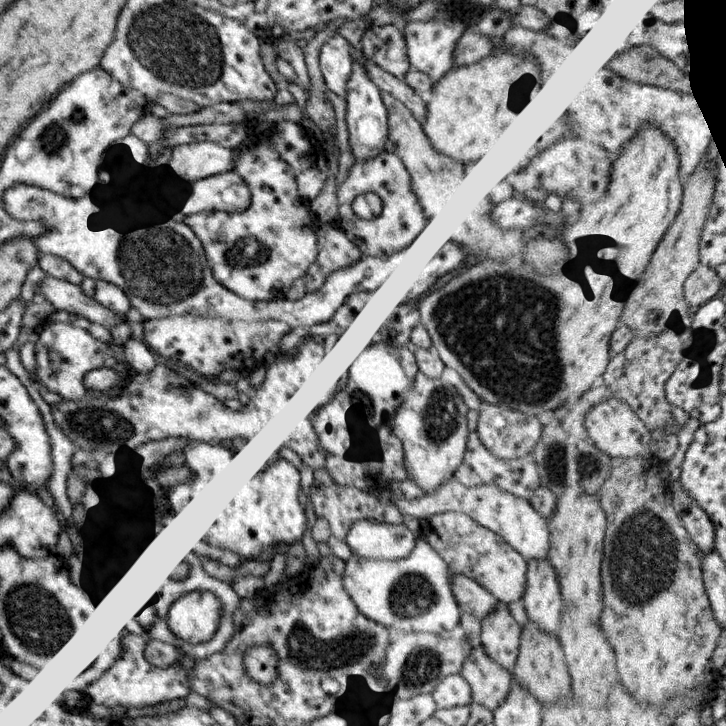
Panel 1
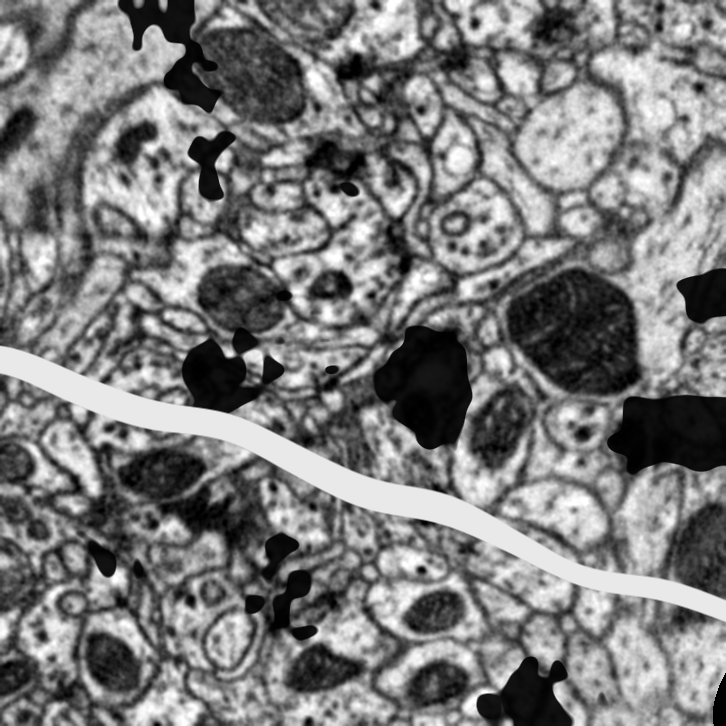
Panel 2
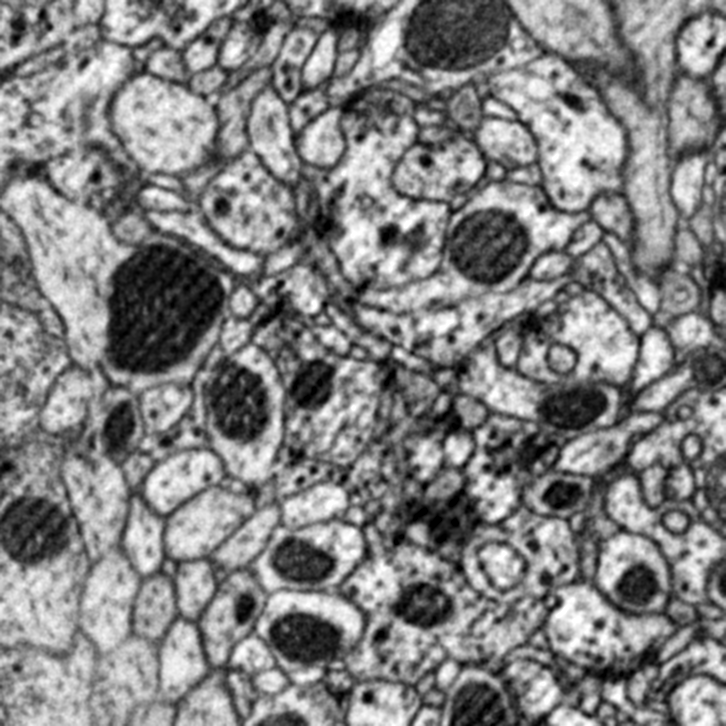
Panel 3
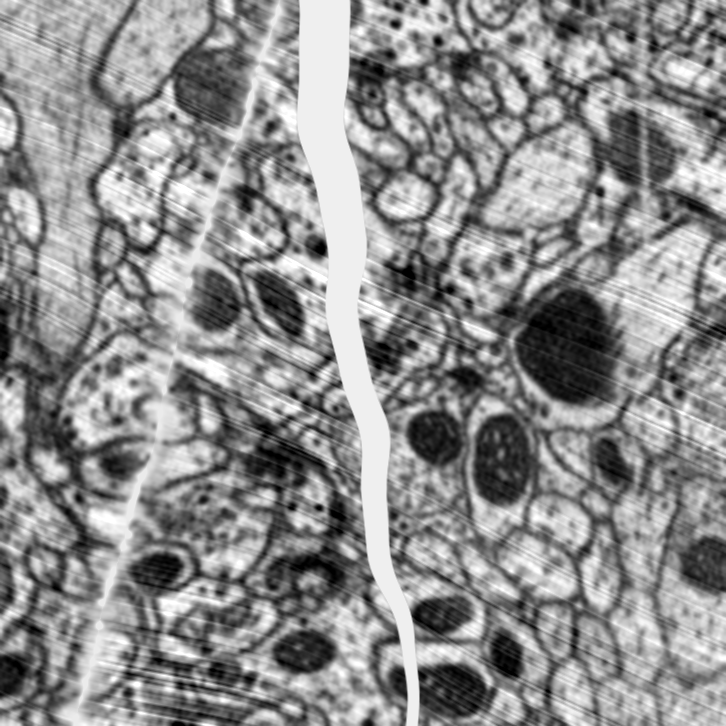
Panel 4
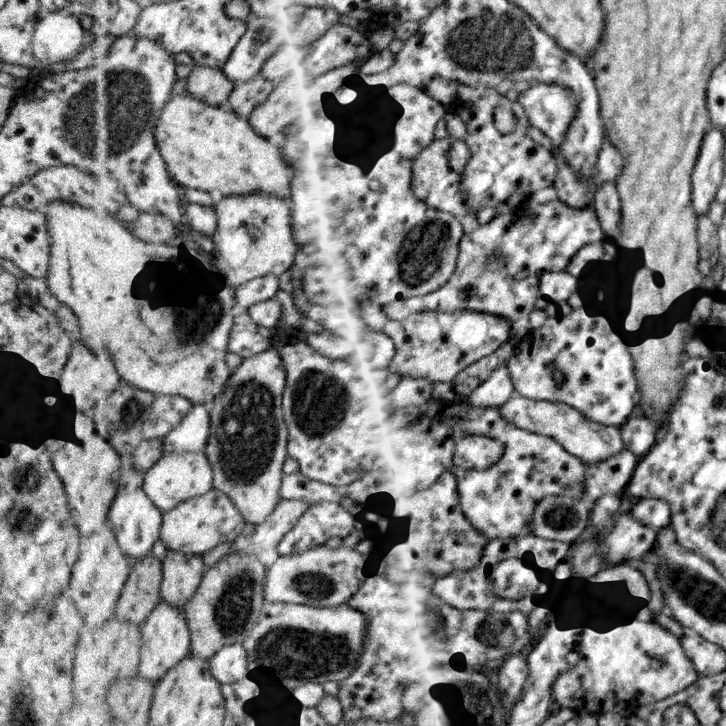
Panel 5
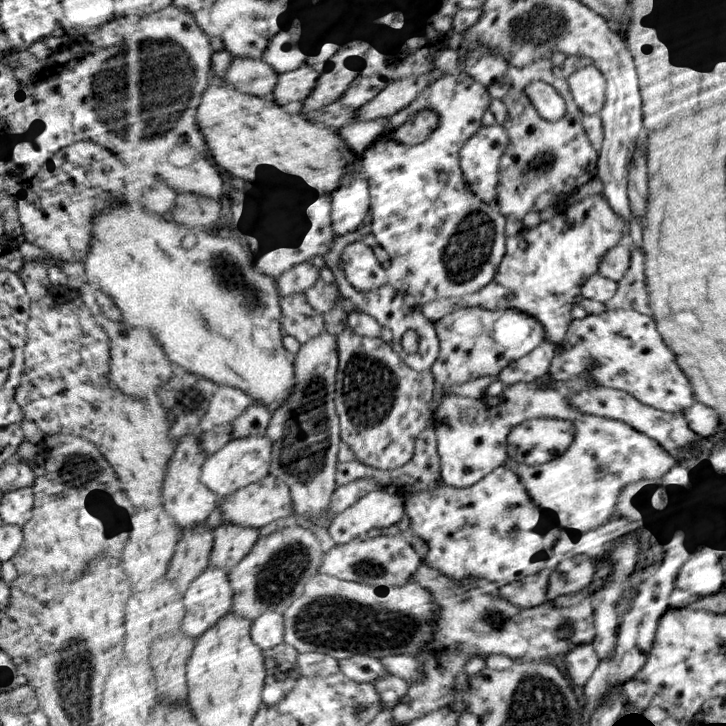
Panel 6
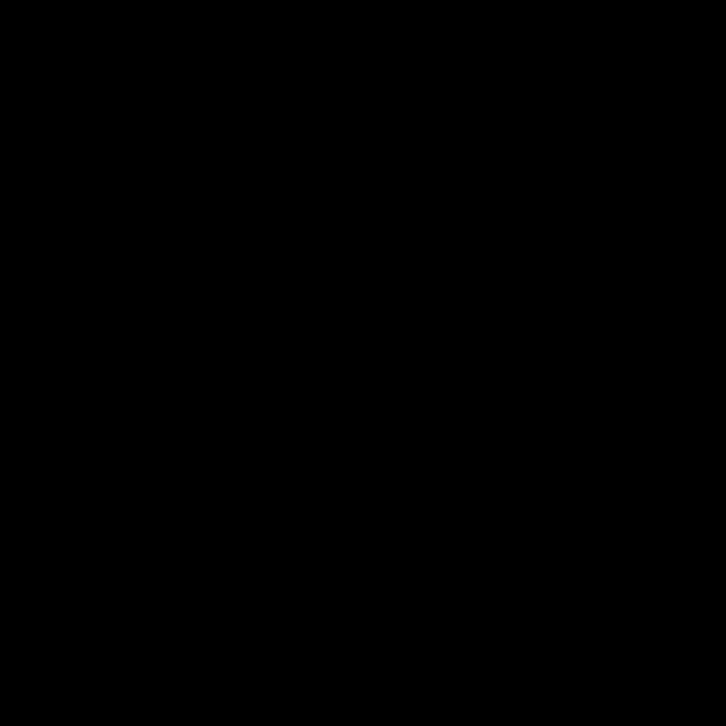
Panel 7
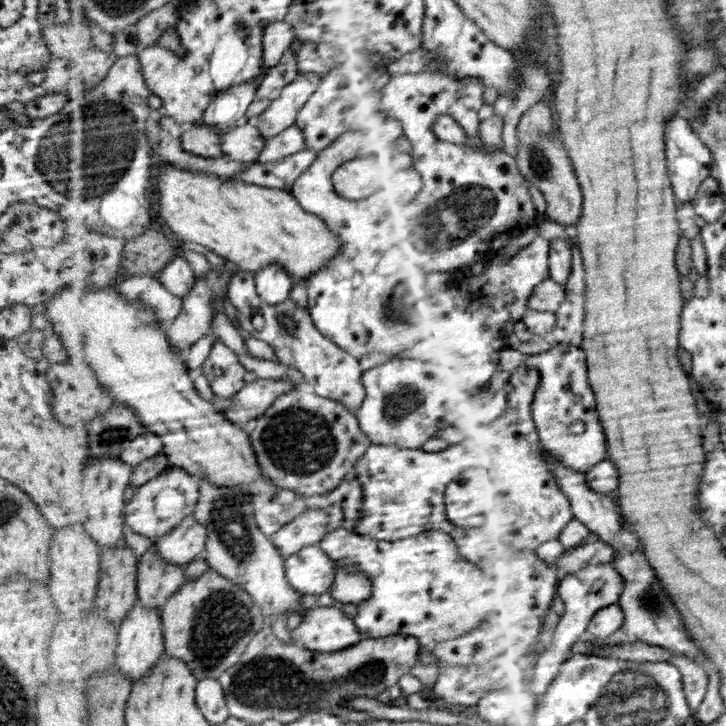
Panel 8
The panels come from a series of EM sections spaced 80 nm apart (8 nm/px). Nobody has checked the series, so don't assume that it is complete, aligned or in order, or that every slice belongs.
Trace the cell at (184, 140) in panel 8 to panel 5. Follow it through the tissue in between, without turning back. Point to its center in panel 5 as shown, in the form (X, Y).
(212, 85)

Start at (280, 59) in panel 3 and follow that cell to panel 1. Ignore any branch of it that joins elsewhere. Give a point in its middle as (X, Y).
(335, 66)

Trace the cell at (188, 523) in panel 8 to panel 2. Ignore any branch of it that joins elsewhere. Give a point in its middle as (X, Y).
(527, 576)

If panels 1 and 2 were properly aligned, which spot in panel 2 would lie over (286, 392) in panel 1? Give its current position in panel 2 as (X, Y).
(356, 410)

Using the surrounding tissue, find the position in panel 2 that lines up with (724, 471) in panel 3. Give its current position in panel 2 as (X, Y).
(14, 560)

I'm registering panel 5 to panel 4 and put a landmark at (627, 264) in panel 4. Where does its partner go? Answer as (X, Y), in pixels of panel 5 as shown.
(117, 228)

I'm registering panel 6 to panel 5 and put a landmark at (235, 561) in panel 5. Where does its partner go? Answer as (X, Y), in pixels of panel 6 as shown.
(286, 539)

